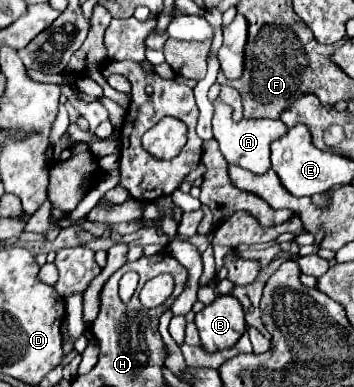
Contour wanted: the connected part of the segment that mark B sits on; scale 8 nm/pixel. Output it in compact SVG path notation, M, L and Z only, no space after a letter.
M218 296L210 306L196 314L194 324L206 352L232 348L246 330L242 306L234 296Z

